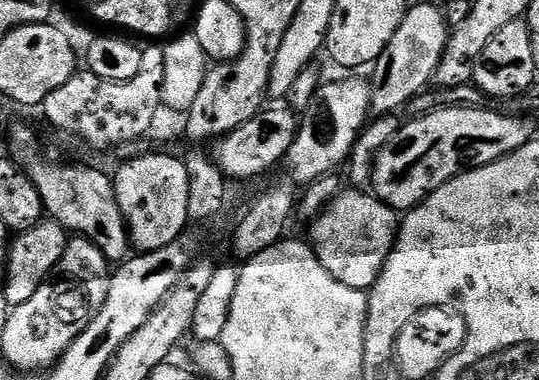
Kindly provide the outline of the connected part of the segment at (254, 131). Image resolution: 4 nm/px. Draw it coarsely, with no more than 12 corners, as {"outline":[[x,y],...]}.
{"outline":[[264,109],[218,140],[214,166],[255,179],[287,158],[290,110]]}

